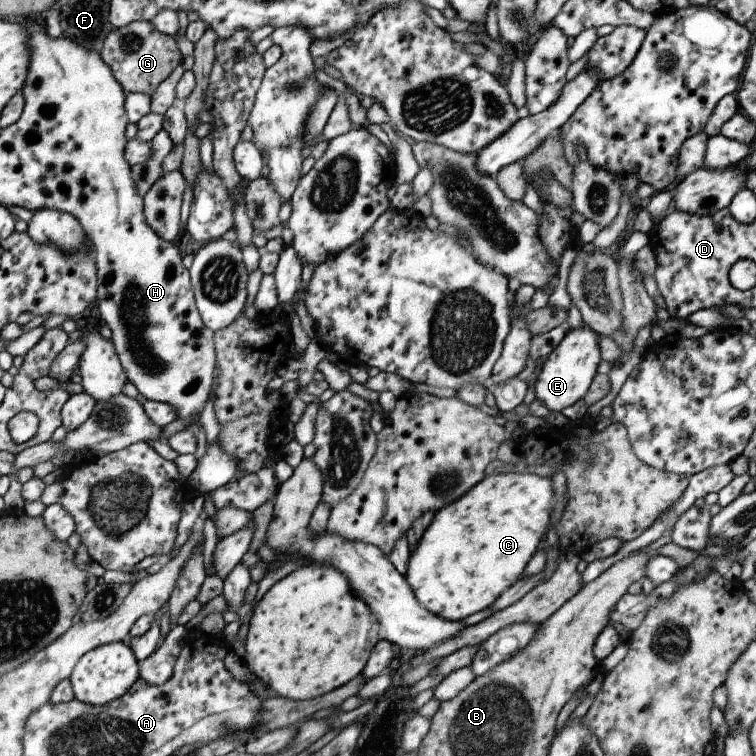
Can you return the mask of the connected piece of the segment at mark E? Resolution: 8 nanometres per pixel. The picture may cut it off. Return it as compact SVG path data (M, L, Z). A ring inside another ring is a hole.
M589 326L568 330L561 342L547 355L533 383L533 395L542 406L542 412L561 412L583 398L599 364L599 335Z

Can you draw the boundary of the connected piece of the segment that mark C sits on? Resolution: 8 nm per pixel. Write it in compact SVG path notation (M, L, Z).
M505 472L484 476L471 490L434 512L419 542L410 552L405 580L417 602L433 616L443 620L460 621L491 606L506 588L523 574L525 565L537 552L541 535L549 524L553 506L551 478L525 472Z

